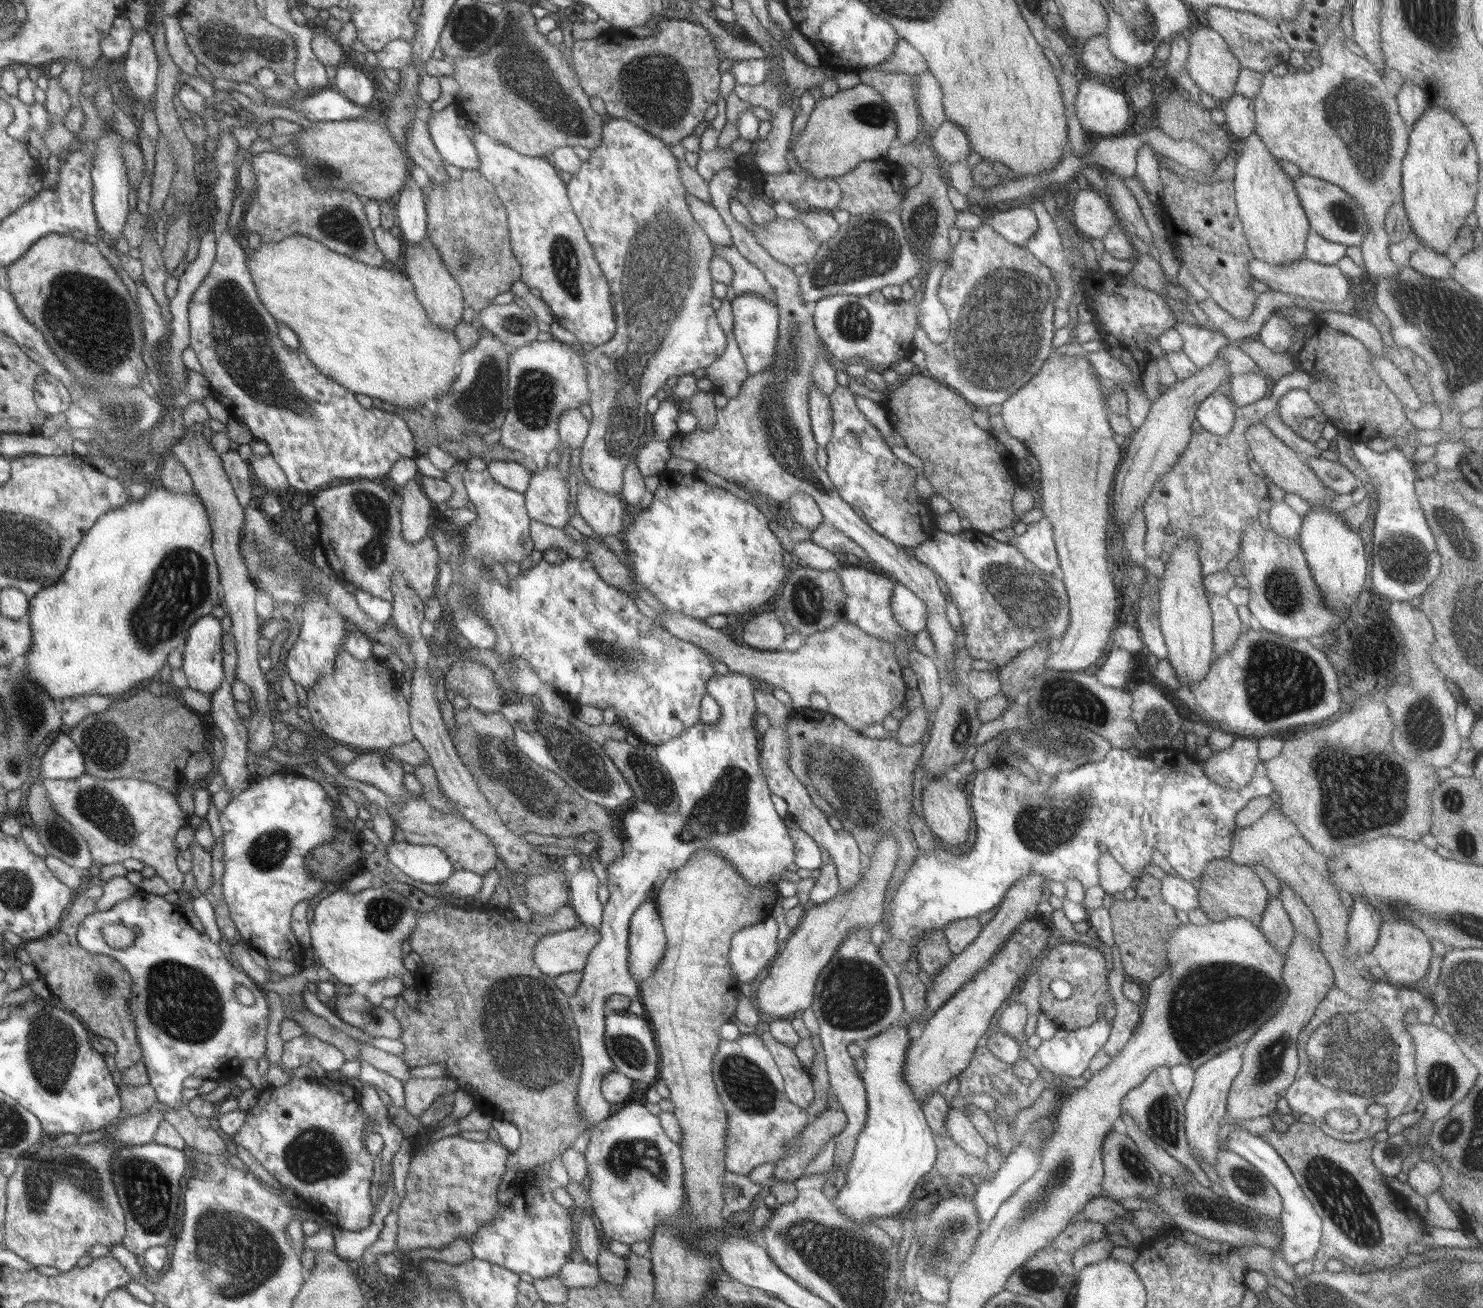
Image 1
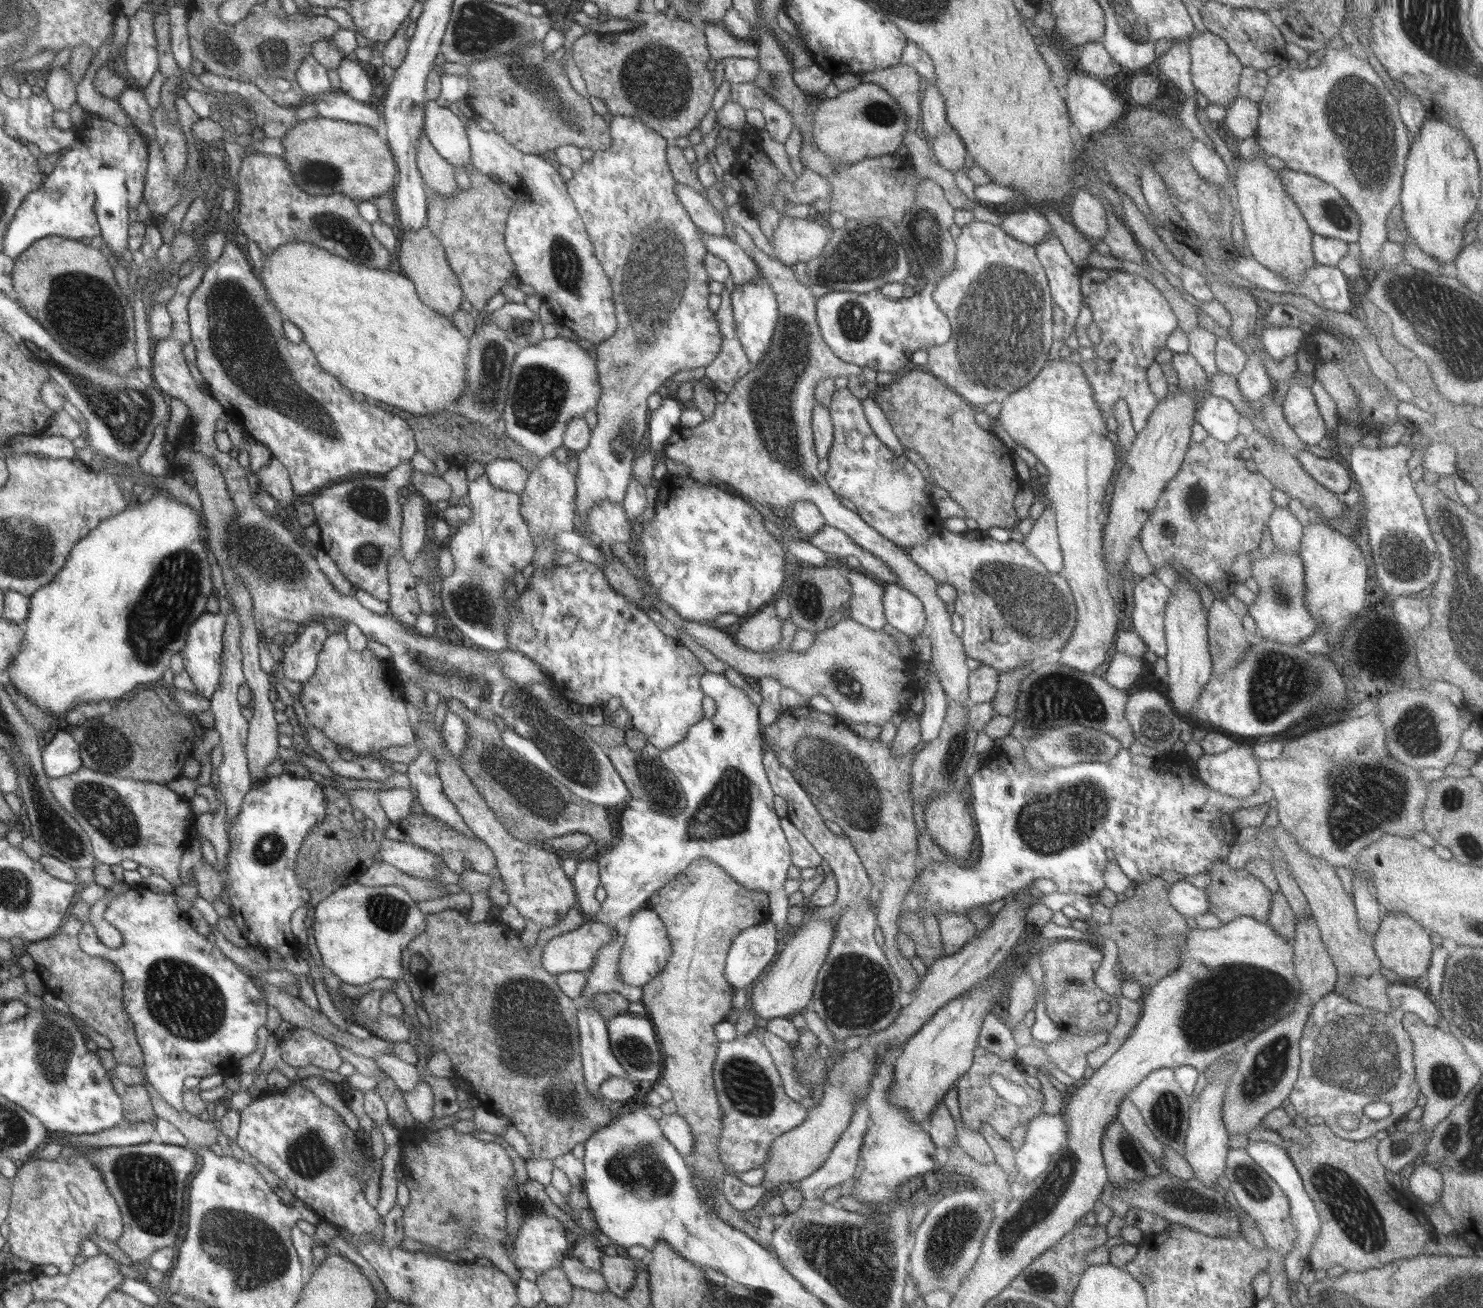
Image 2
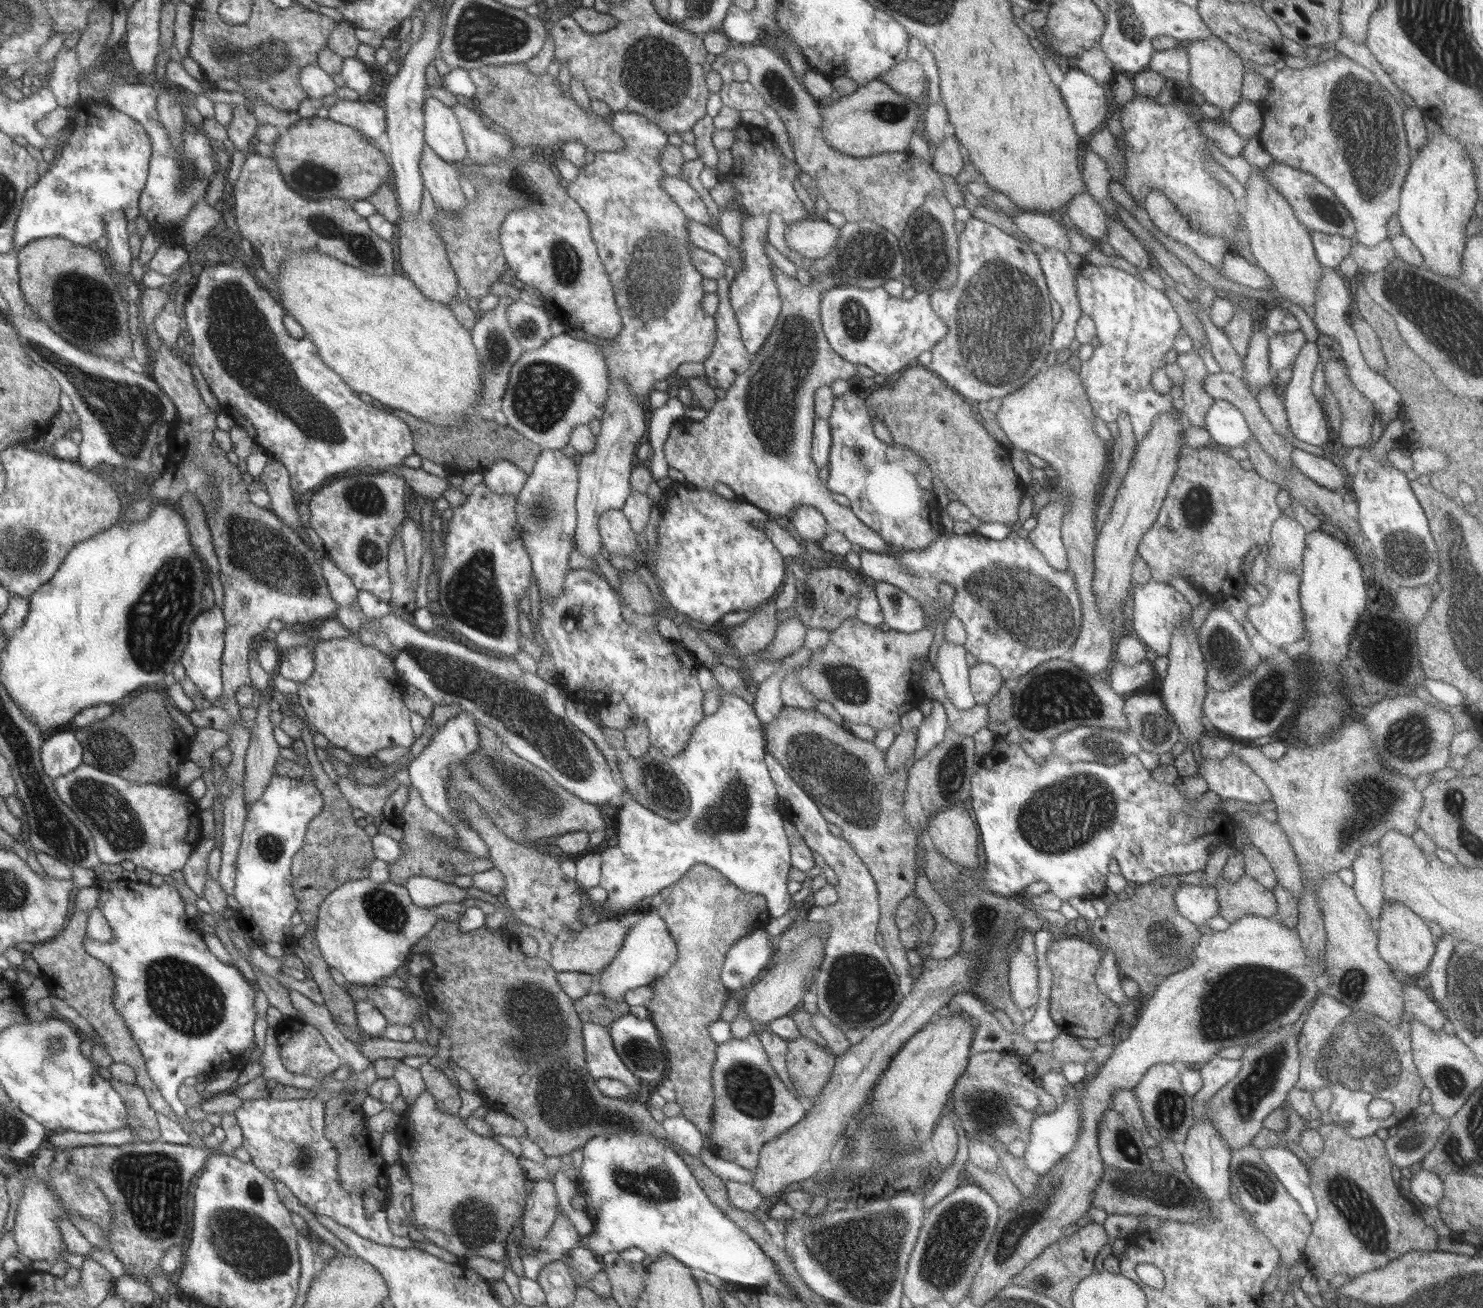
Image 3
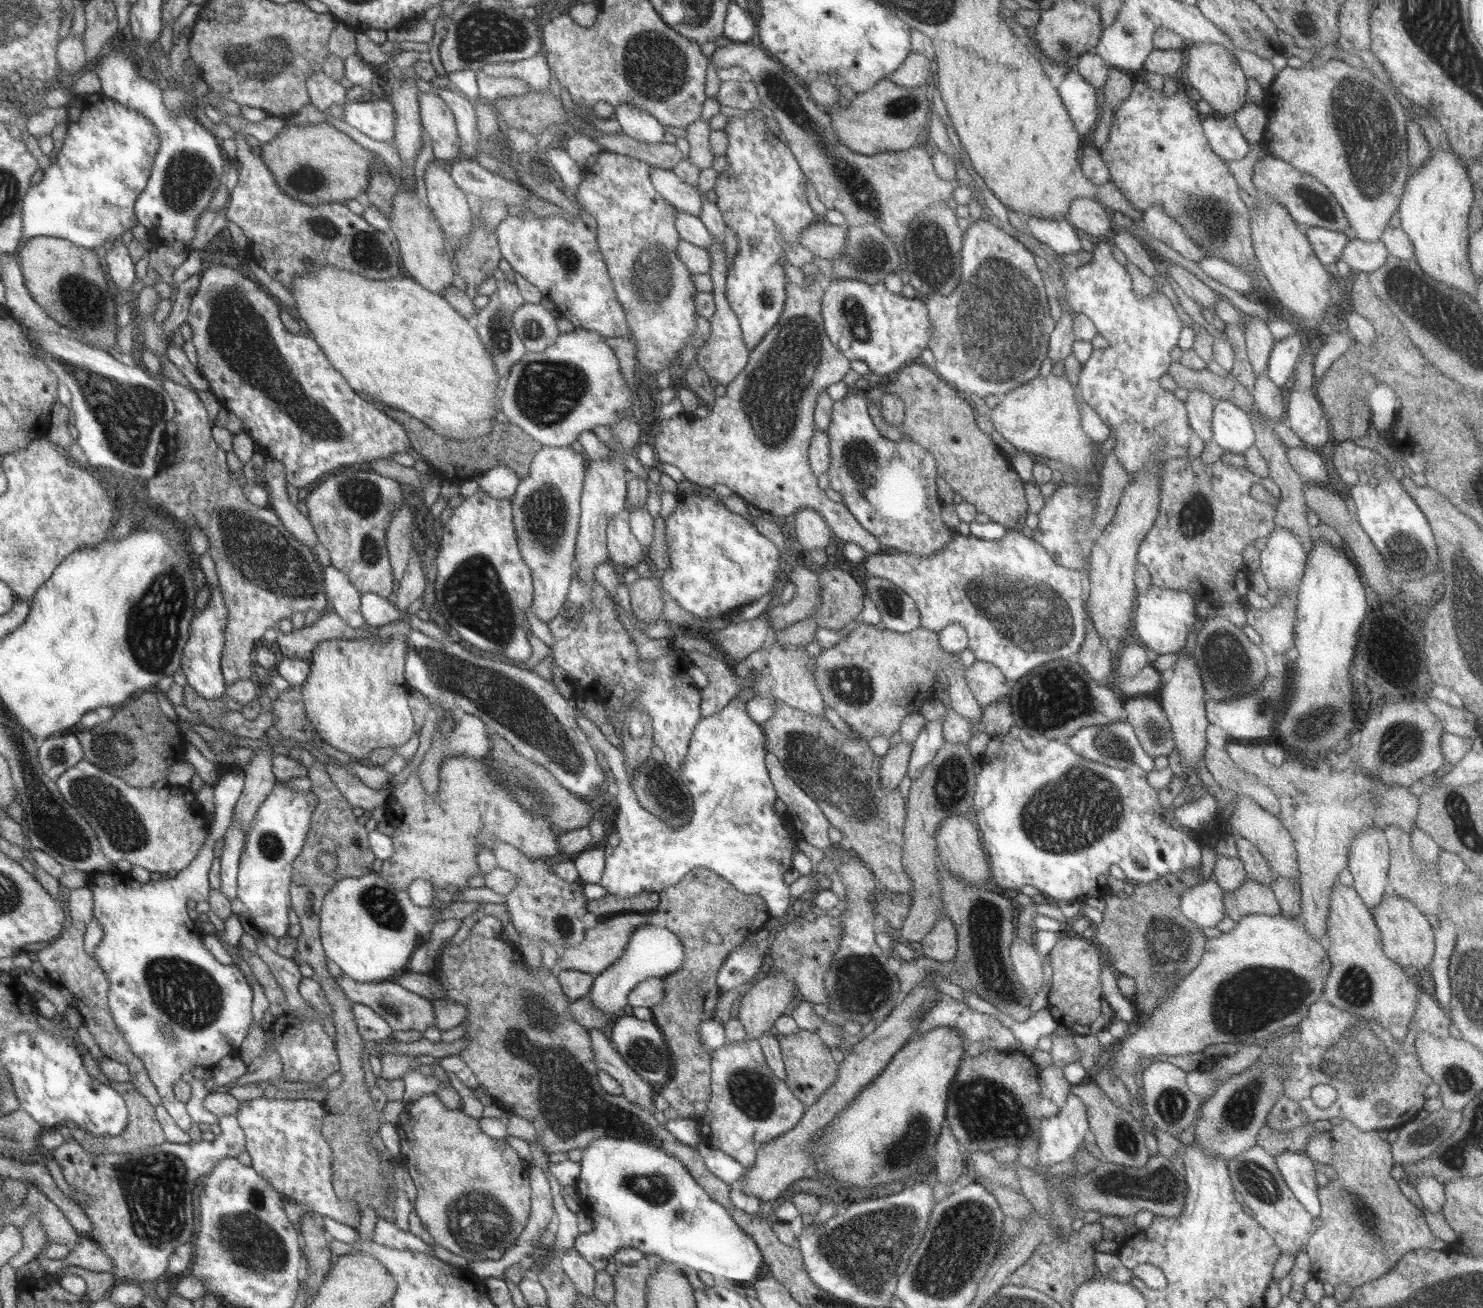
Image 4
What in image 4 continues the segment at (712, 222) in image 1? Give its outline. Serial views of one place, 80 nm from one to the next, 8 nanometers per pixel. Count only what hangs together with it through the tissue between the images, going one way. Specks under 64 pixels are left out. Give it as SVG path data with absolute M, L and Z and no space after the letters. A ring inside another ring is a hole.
M652 166L651 176L655 188L676 209L699 217L703 198L695 185L680 180L672 170L656 169Z

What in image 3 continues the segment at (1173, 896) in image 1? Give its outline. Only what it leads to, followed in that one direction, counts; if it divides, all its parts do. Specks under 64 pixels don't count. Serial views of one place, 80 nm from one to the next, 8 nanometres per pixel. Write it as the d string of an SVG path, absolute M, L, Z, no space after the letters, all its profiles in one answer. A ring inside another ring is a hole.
M1182 884L1174 893L1174 900L1179 913L1197 926L1206 925L1219 914L1218 893L1213 885Z

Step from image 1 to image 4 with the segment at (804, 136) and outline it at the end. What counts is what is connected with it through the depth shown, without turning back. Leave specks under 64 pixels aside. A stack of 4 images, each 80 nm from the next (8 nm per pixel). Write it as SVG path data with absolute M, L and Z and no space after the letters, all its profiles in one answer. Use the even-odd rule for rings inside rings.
M886 78L879 80L872 90L858 92L848 107L838 106L828 114L830 124L841 143L860 154L872 156L917 146L918 134L927 127L930 110L932 110L930 85L909 89L898 86Z

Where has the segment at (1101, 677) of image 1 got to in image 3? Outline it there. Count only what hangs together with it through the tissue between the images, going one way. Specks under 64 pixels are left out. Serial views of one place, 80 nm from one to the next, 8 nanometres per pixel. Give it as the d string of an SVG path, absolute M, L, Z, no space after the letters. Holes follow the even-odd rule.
M1147 659L1134 666L1124 666L1117 660L1112 664L1106 676L1110 676L1109 686L1119 695L1144 693L1146 686L1156 678L1153 663Z

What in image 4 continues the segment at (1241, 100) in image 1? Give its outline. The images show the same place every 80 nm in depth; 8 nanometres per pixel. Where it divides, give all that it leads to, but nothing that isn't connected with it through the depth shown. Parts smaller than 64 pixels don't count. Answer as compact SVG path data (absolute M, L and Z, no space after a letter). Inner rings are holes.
M1248 101L1231 116L1250 145L1262 141L1266 129L1267 112L1261 104Z

